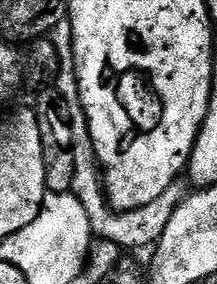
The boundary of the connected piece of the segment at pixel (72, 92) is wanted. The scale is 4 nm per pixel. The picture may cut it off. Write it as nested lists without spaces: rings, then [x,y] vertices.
[[[64,22],[57,25],[49,33],[49,38],[53,42],[53,46],[57,46],[57,62],[59,63],[57,78],[53,87],[61,94],[63,104],[67,107],[70,125],[73,126],[74,174],[71,192],[83,204],[89,218],[91,231],[97,238],[112,241],[125,250],[145,246],[152,247],[163,236],[164,230],[169,224],[169,218],[175,213],[177,205],[186,199],[189,190],[188,185],[181,180],[175,181],[170,184],[165,193],[161,194],[161,197],[154,199],[148,206],[139,207],[137,210],[116,212],[111,207],[106,198],[99,161],[96,158],[92,136],[89,134],[88,118],[81,102],[81,86],[77,78],[77,62],[75,61],[75,47],[73,46],[70,23]]]

